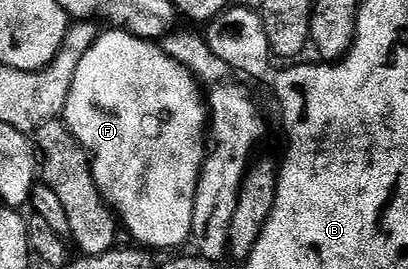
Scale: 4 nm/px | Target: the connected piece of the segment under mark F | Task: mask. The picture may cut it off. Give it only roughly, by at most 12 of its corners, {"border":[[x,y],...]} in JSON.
{"border":[[96,35],[61,119],[144,249],[191,240],[200,81]]}

